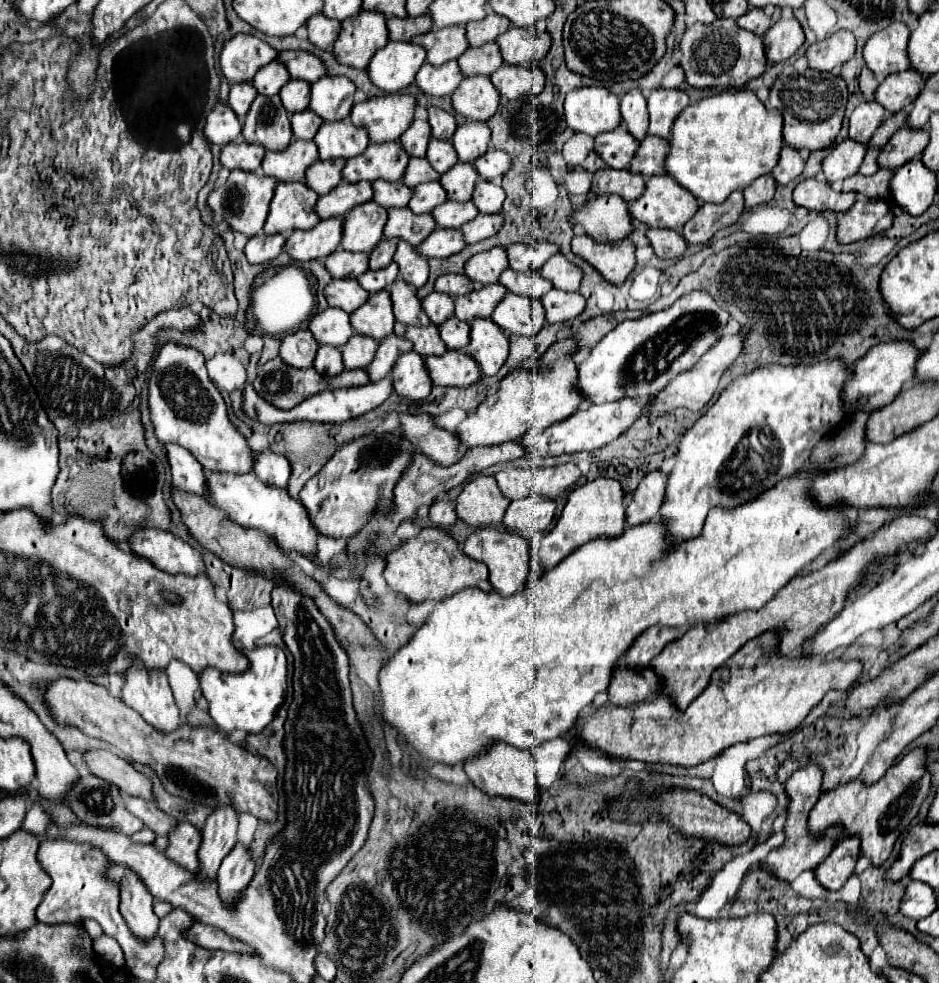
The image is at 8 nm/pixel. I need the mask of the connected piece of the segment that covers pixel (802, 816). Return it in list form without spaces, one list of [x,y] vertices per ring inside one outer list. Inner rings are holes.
[[[809,763],[807,767],[795,771],[791,775],[791,779],[787,781],[787,793],[791,797],[791,805],[787,809],[787,823],[785,823],[785,843],[777,849],[773,849],[767,859],[763,861],[765,867],[769,867],[779,879],[783,881],[793,881],[799,873],[807,871],[807,869],[815,869],[819,863],[825,861],[825,857],[833,851],[833,847],[841,841],[841,839],[811,839],[811,835],[807,835],[807,819],[809,819],[809,811],[813,809],[813,805],[817,803],[819,795],[821,795],[821,785],[823,785],[823,769],[815,763]]]

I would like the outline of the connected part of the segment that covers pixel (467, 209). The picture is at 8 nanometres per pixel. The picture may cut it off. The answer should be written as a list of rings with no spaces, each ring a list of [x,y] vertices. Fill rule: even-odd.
[[[445,201],[439,207],[435,207],[435,211],[431,213],[437,221],[437,227],[445,227],[445,229],[459,229],[463,227],[467,221],[475,219],[479,215],[479,209],[475,207],[475,203],[467,201],[467,203],[455,203],[455,201]]]

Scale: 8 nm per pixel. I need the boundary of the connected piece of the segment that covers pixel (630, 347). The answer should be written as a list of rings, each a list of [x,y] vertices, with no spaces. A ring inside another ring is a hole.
[[[691,291],[663,311],[647,313],[639,319],[625,319],[579,365],[577,387],[591,403],[657,395],[679,371],[693,367],[717,343],[727,321],[729,313],[707,291]]]

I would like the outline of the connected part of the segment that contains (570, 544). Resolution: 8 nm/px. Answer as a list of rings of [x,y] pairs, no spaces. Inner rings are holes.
[[[605,477],[589,481],[589,483],[573,489],[557,525],[553,527],[553,531],[545,535],[545,539],[539,543],[539,547],[534,548],[534,542],[529,541],[531,571],[535,571],[536,574],[538,565],[543,565],[547,569],[555,567],[571,551],[575,551],[577,547],[581,547],[583,543],[587,543],[591,539],[617,537],[627,527],[623,499],[625,499],[625,493],[623,493],[621,483],[615,479],[605,479]]]

